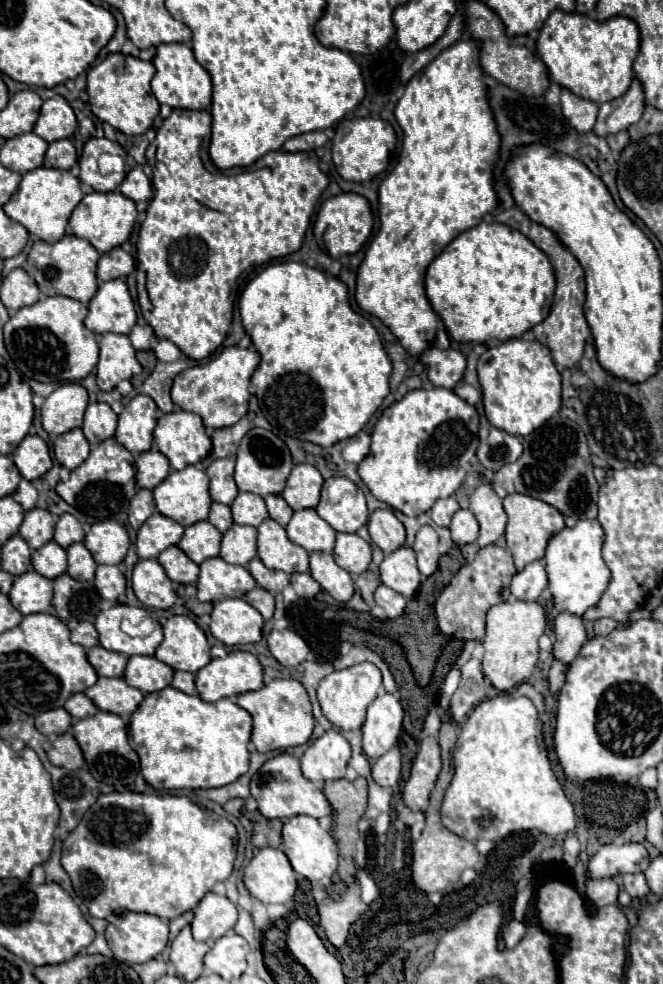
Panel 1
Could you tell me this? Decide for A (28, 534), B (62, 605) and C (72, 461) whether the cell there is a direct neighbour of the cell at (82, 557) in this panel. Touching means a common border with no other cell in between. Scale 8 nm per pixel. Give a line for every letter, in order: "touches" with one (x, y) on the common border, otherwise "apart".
A: apart
B: touches (77, 579)
C: apart

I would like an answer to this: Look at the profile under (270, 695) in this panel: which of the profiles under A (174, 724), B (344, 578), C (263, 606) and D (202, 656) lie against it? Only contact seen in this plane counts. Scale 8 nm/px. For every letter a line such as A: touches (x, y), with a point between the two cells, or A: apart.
A: touches (248, 714)
B: apart
C: apart
D: apart

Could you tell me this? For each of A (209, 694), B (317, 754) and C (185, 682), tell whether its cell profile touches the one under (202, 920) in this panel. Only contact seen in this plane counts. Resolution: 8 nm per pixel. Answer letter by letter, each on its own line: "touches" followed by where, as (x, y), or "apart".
A: apart
B: apart
C: apart

